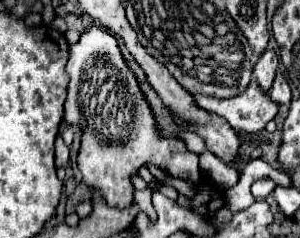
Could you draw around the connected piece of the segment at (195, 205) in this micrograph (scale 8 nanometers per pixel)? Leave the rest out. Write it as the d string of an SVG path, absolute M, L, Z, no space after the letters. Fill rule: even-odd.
M90 27L76 45L70 45L68 59L68 99L64 121L82 127L82 147L78 153L78 169L92 191L100 191L110 207L132 207L134 187L130 175L134 175L144 163L154 163L166 169L174 177L182 177L196 187L196 197L188 201L184 195L178 197L178 205L196 211L202 217L214 217L224 207L224 195L210 185L196 185L202 181L198 169L198 155L190 153L178 139L160 139L154 129L152 111L140 93L136 77L128 69L120 55L116 37L104 31L104 27ZM116 105L122 107L116 107ZM108 139L120 141L120 153L108 153ZM134 169L134 173L132 173ZM130 173L130 175L128 175Z

